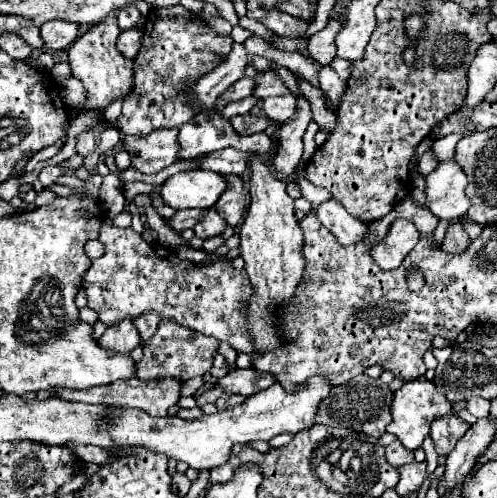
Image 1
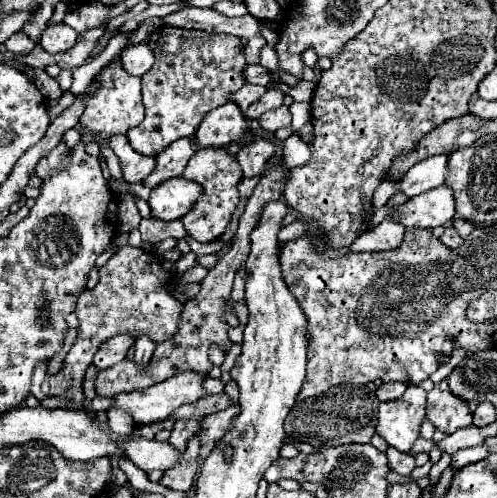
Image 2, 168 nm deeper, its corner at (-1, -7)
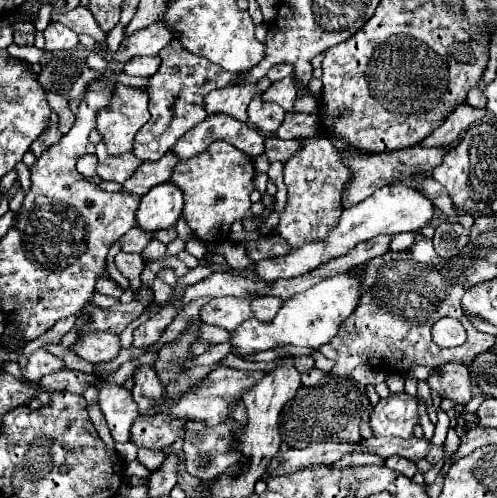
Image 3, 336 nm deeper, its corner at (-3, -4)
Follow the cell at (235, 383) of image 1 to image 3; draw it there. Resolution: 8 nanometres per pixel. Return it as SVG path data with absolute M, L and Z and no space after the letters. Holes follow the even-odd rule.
M165 414L139 416L131 426L131 442L139 448L163 450L169 448L179 436L183 436L185 420Z

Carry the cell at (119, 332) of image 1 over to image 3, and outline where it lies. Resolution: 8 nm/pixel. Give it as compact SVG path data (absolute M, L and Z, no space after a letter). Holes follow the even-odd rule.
M89 332L83 334L79 340L75 340L75 344L71 344L71 350L91 364L99 364L99 362L113 360L119 354L121 344L117 334Z

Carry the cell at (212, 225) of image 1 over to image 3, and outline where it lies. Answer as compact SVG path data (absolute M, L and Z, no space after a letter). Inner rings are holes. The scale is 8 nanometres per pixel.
M213 142L205 152L175 166L171 182L183 192L183 216L193 234L205 244L219 244L229 238L235 220L253 218L251 192L255 190L253 160L227 142Z

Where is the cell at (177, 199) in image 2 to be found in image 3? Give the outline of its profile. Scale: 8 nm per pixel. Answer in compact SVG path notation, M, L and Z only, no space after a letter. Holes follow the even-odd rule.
M163 182L141 198L135 212L137 228L147 232L157 232L163 228L173 228L183 210L183 192L171 184Z

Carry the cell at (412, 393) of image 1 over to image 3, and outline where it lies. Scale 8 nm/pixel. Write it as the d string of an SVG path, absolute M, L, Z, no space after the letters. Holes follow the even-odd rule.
M405 392L391 394L371 410L369 424L373 436L411 438L413 428L419 424L417 400Z

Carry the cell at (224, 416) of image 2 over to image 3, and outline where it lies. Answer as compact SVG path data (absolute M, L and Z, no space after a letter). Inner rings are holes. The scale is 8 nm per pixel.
M227 418L219 426L187 422L183 438L185 470L203 482L211 480L211 476L219 476L219 472L239 460L239 456L231 452L231 432L242 428L233 418Z

